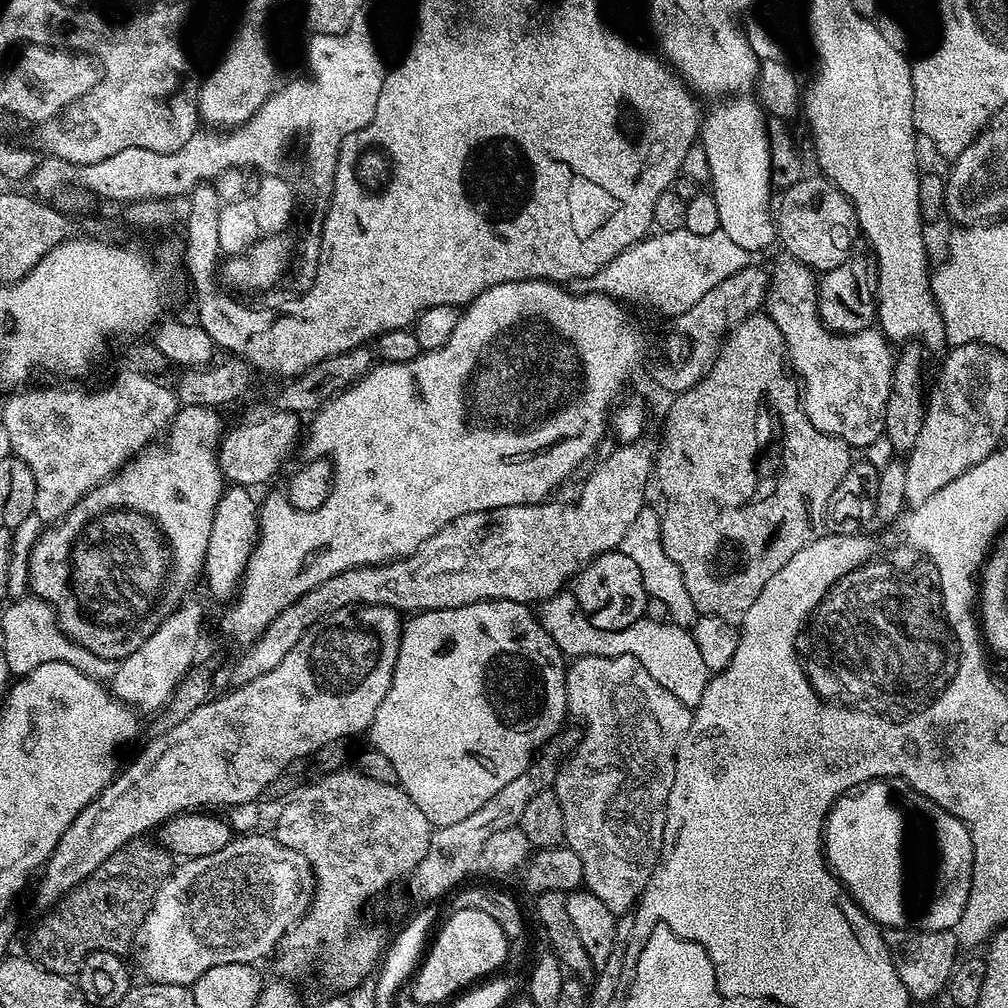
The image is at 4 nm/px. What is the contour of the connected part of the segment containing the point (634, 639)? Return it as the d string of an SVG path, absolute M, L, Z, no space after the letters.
M561 590L549 600L543 601L538 608L540 624L554 638L558 650L565 657L577 656L633 656L646 666L646 674L658 682L658 686L666 686L678 702L682 702L690 710L695 709L696 703L706 690L710 673L702 658L702 650L698 650L698 642L694 642L691 631L679 628L663 619L651 620L645 618L634 622L626 630L602 630L596 628L588 620L588 615L580 609L571 591Z

